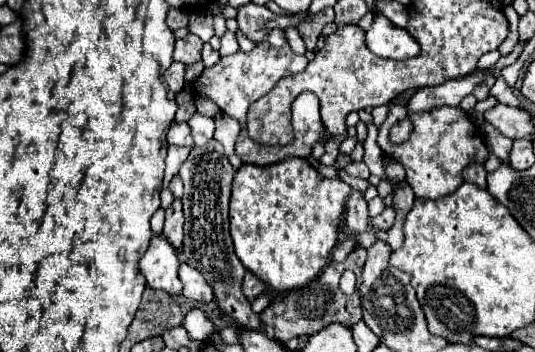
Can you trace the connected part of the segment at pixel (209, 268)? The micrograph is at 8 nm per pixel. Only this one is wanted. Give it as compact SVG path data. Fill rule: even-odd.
M217 140L207 142L205 146L195 146L189 158L183 162L179 176L185 184L183 194L183 214L185 214L185 242L183 254L189 266L197 268L205 280L211 284L219 308L231 316L237 324L261 332L261 318L251 310L251 302L241 292L241 282L245 266L239 262L233 240L229 234L229 194L233 182L233 166L229 164L223 146Z

